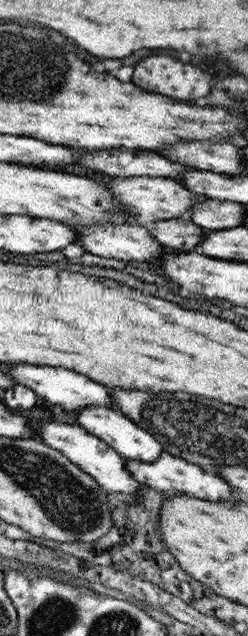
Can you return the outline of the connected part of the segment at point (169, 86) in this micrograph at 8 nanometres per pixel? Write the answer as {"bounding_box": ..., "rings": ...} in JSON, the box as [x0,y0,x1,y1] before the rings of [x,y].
{"bounding_box":[133,56,211,102],"rings":[[[151,56],[135,66],[133,82],[149,92],[195,102],[211,90],[211,76],[191,64],[181,64],[169,56]]]}

